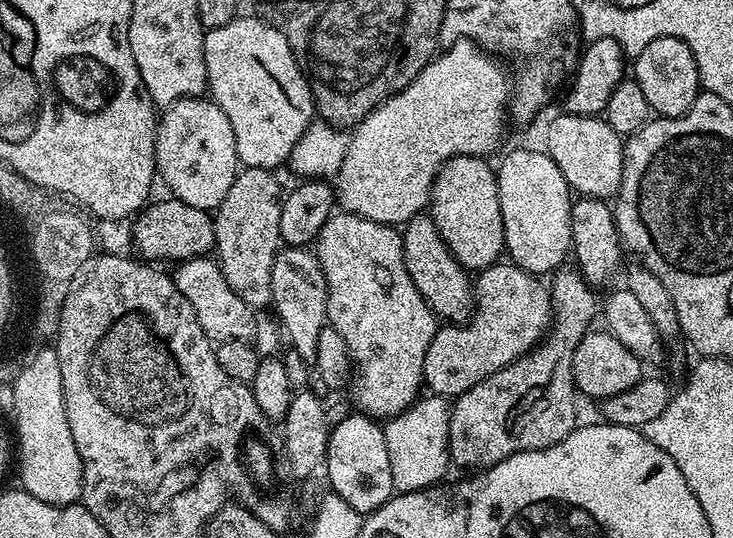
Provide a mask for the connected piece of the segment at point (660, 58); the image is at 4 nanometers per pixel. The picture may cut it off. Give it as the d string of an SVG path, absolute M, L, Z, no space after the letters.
M654 38L642 54L634 57L630 72L638 86L642 86L642 94L657 117L686 114L702 91L694 54L690 54L690 46L678 38Z

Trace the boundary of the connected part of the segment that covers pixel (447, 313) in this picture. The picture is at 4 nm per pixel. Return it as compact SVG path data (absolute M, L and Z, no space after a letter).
M431 215L415 216L402 225L402 250L406 274L410 274L414 286L418 286L422 298L437 317L444 322L467 321L474 312L473 281L466 269L454 258L454 254L450 254L446 242L442 242L442 234L438 234L438 226Z

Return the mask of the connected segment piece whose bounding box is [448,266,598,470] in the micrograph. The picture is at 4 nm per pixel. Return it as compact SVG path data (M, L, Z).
M561 266L550 280L552 293L552 322L548 325L543 340L502 370L490 374L478 386L466 390L455 397L450 414L449 454L453 465L461 464L468 470L483 470L510 458L519 452L542 450L562 442L578 427L576 420L576 400L578 393L574 382L574 350L578 342L593 327L592 319L598 316L598 296L592 285L584 280L579 268Z

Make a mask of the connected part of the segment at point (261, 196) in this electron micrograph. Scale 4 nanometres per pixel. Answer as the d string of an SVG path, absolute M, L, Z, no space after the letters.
M250 167L241 169L230 186L226 198L215 212L215 255L230 288L253 310L271 305L271 278L273 263L280 251L281 190L271 169Z

